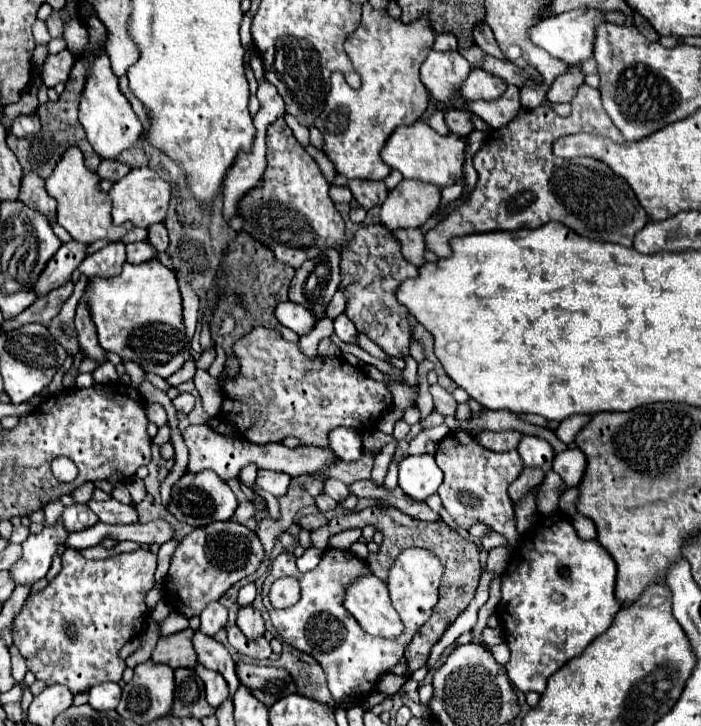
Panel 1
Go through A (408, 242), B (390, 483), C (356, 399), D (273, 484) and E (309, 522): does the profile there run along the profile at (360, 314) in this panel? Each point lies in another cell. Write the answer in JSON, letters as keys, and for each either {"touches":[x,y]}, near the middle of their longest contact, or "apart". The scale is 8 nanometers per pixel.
{"A":{"touches":[401,251]},"B":"apart","C":"apart","D":"apart","E":"apart"}

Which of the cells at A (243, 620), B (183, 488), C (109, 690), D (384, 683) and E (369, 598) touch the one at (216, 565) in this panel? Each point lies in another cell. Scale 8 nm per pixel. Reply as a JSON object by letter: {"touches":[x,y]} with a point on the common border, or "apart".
{"A":"apart","B":{"touches":[211,522]},"C":"apart","D":"apart","E":"apart"}

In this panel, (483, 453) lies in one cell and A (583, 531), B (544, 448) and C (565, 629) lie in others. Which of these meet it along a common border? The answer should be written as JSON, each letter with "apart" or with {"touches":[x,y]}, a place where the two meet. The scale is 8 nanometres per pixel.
{"A":"apart","B":{"touches":[521,458]},"C":{"touches":[516,547]}}

